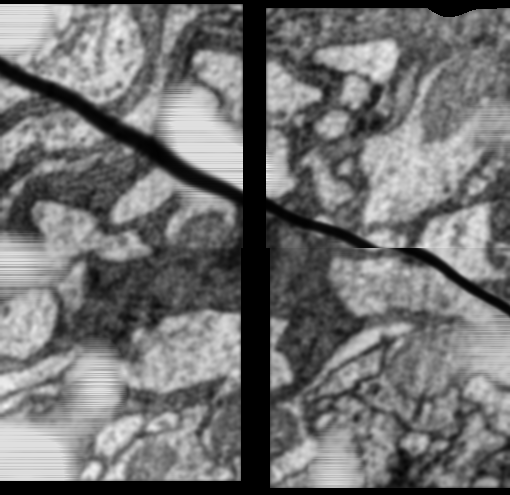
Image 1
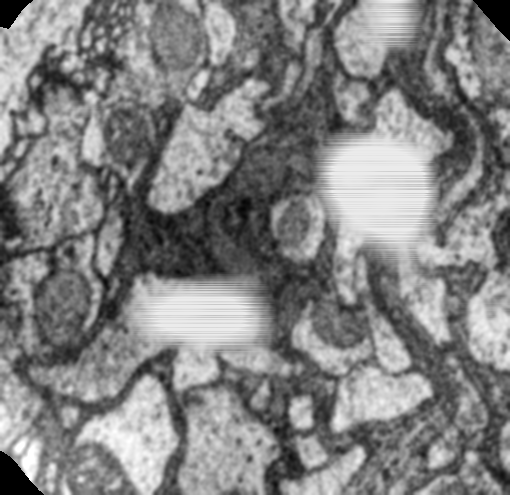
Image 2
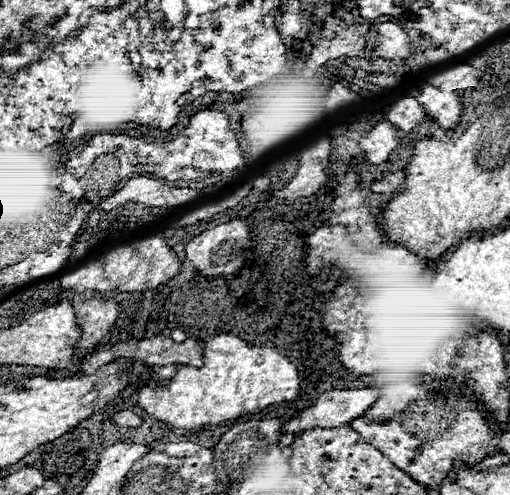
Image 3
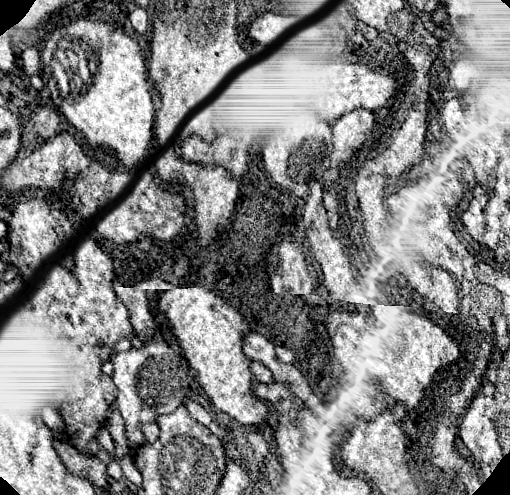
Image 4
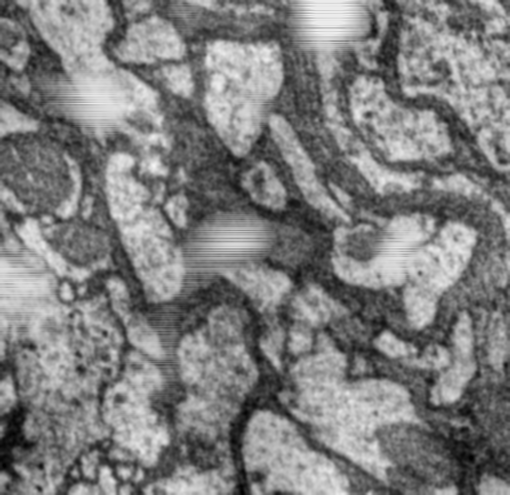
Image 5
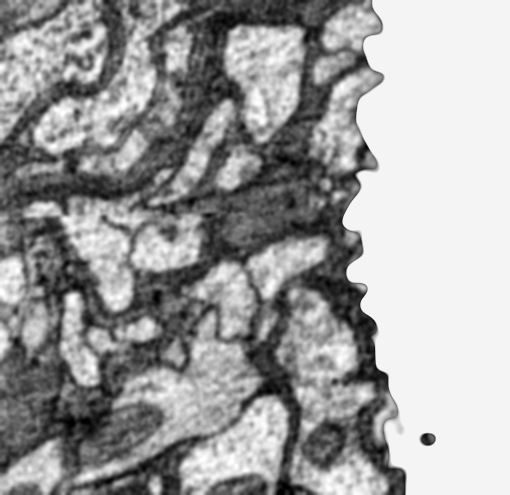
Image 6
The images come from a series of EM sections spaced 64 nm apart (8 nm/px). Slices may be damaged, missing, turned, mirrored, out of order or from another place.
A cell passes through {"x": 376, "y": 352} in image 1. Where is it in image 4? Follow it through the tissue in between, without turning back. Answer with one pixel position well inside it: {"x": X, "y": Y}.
{"x": 93, "y": 267}

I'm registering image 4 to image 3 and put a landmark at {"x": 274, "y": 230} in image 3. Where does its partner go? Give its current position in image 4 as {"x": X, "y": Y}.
{"x": 264, "y": 208}

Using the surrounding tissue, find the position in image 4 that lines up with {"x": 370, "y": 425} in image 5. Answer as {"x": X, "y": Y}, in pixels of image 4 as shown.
{"x": 191, "y": 71}

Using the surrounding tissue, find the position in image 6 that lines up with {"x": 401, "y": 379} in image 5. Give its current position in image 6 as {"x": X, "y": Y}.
{"x": 125, "y": 363}

